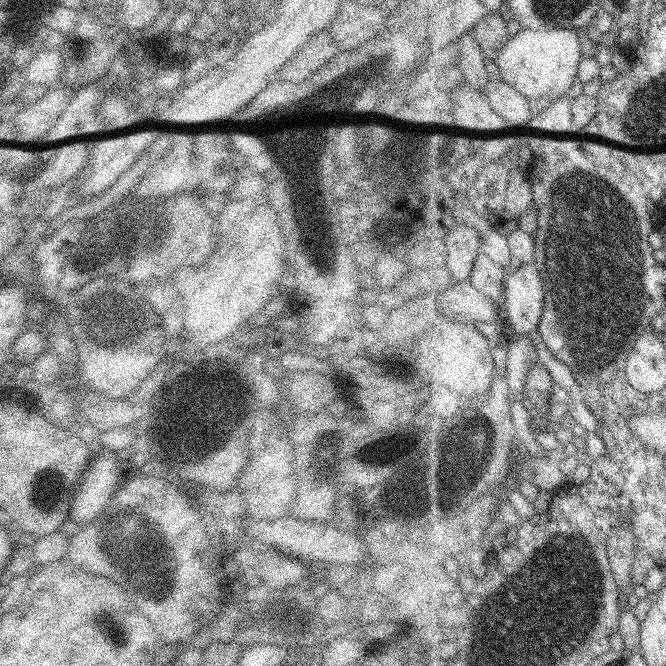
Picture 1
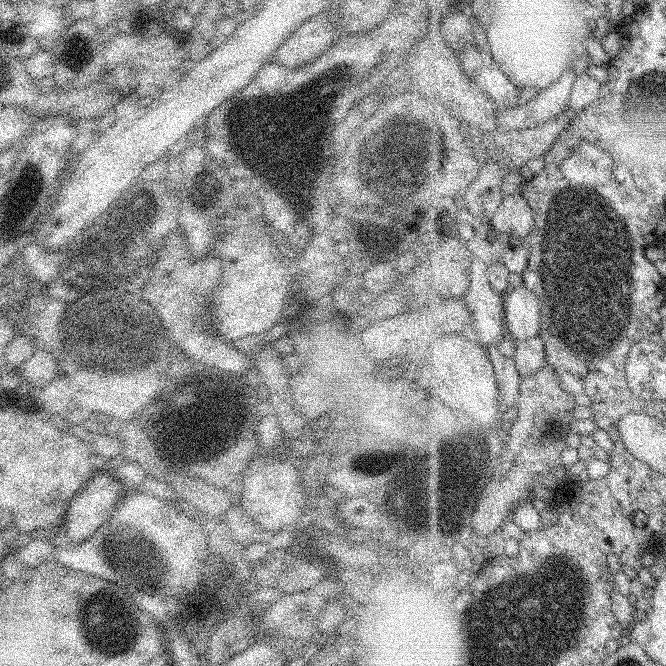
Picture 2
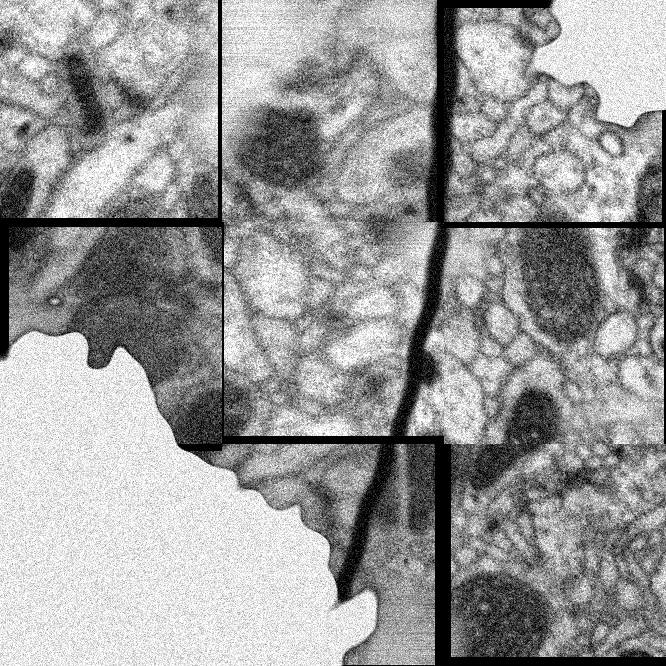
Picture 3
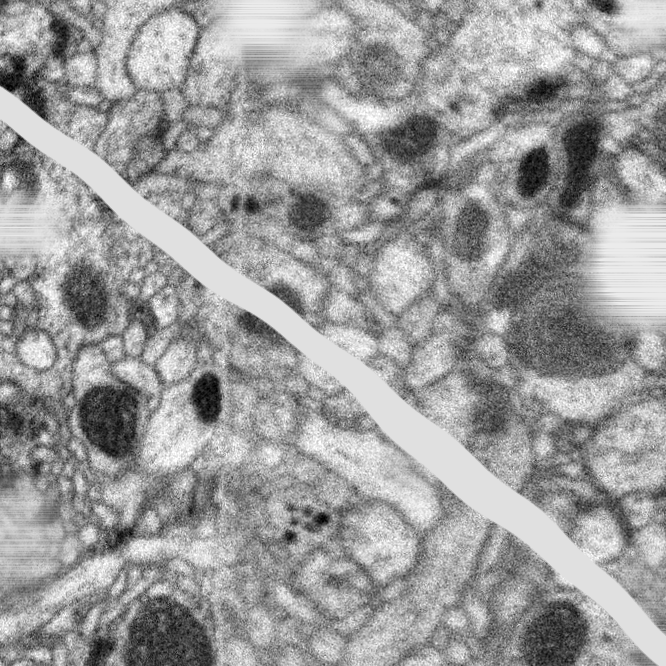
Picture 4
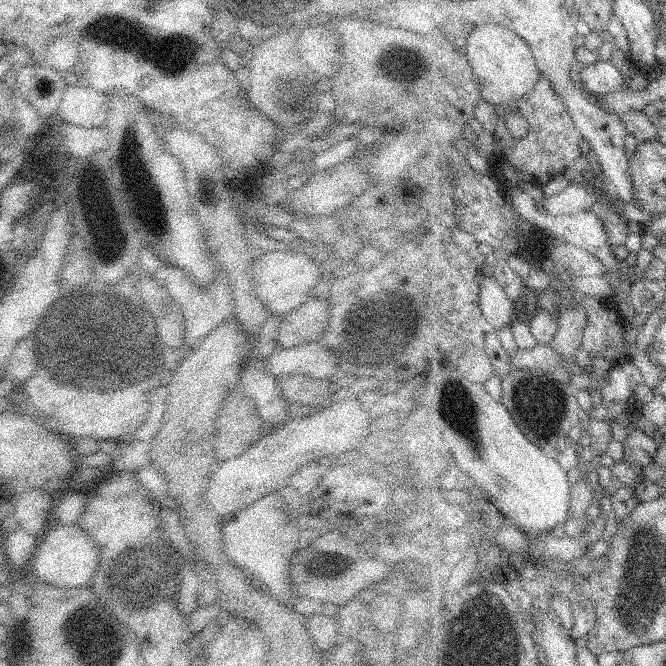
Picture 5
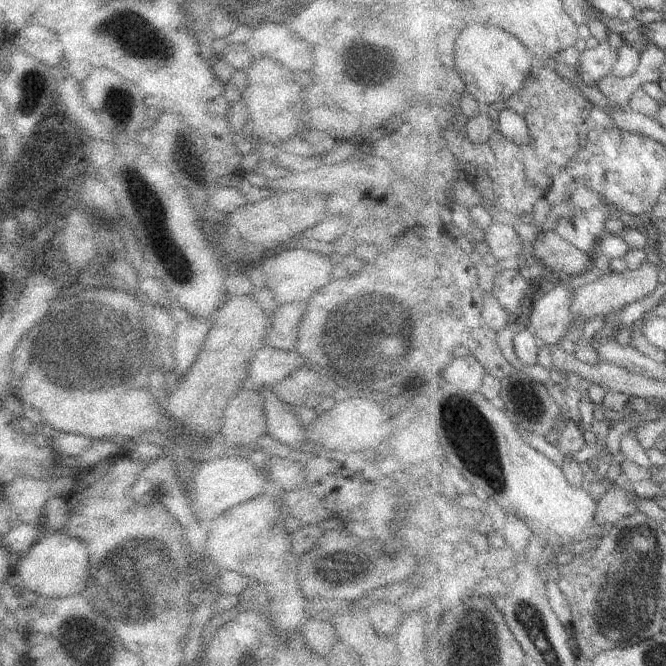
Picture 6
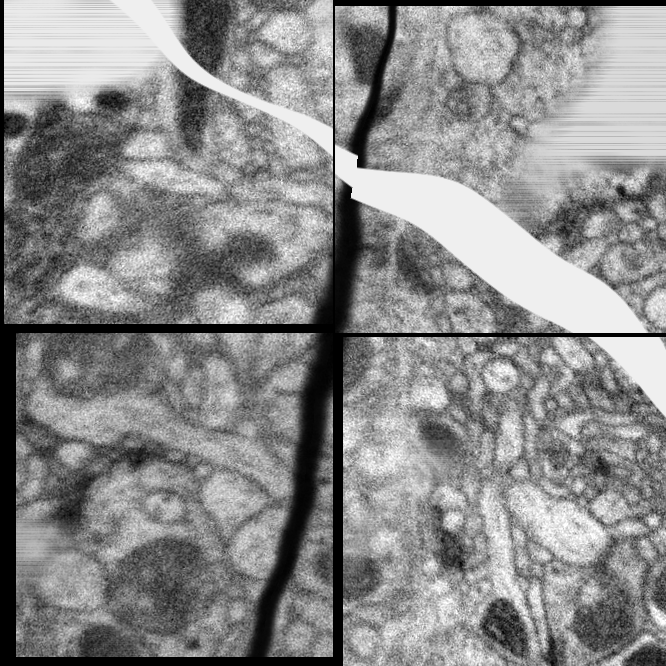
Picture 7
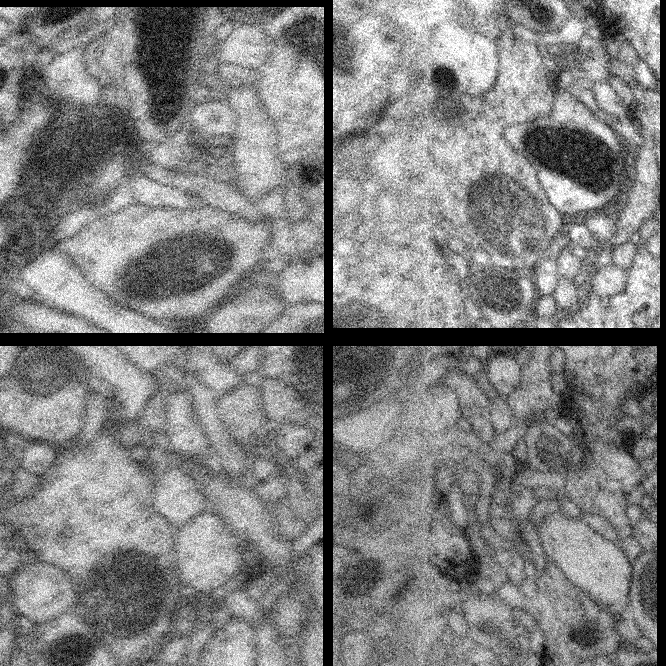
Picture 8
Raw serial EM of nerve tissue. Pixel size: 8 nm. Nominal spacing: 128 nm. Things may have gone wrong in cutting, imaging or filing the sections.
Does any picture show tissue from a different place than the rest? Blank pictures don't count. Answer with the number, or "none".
none

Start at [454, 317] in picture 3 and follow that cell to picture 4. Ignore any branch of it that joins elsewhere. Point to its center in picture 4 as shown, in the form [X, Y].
[174, 365]

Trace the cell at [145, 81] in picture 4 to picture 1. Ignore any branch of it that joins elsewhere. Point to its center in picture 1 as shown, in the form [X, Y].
[542, 63]

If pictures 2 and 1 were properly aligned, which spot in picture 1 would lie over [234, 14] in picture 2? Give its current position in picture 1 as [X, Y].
[234, 30]

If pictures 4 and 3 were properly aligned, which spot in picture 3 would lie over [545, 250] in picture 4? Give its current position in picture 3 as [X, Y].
[142, 264]

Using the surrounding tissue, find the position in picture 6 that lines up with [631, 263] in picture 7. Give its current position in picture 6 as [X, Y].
[620, 287]

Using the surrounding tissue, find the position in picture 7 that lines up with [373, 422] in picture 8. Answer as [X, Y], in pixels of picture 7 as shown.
[347, 420]

